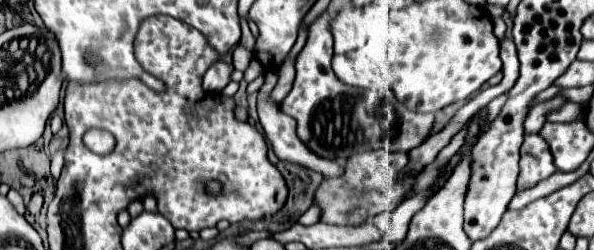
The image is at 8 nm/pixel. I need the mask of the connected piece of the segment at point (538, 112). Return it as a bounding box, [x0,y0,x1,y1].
[524,97,564,135]

